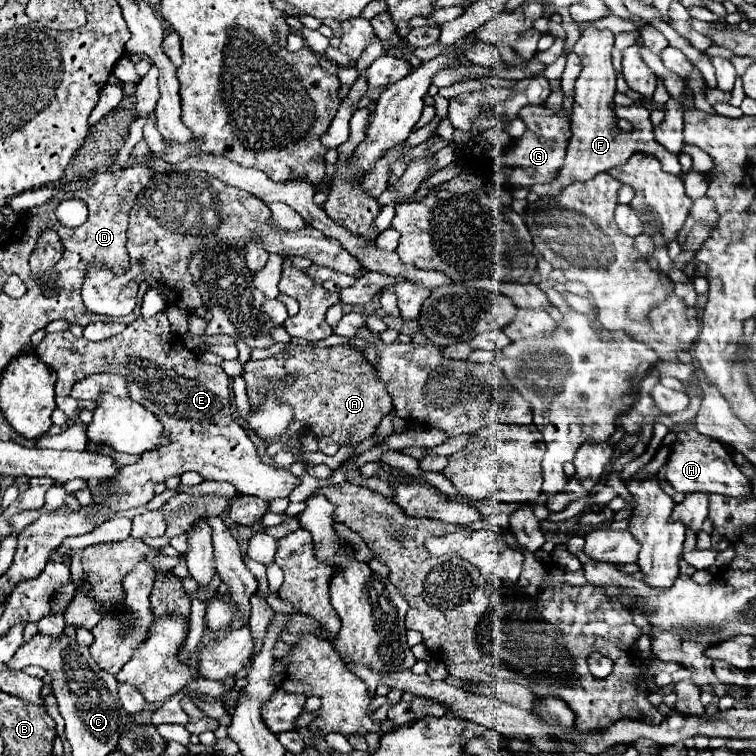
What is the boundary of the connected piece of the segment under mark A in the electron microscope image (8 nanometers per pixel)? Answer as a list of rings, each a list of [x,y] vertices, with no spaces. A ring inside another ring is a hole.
[[[287,343],[287,347],[269,359],[263,361],[247,361],[245,363],[245,375],[247,381],[247,395],[249,399],[255,399],[263,387],[253,387],[257,383],[263,383],[263,379],[273,387],[275,395],[289,403],[295,411],[295,419],[305,425],[305,429],[317,433],[317,437],[329,435],[335,443],[345,445],[349,439],[363,441],[367,435],[374,433],[377,425],[391,411],[391,397],[385,391],[385,385],[377,379],[377,371],[373,365],[361,355],[361,351],[353,347],[299,347]],[[319,363],[325,363],[319,369]],[[295,375],[293,385],[285,385],[283,377]],[[319,423],[325,429],[319,429]]]

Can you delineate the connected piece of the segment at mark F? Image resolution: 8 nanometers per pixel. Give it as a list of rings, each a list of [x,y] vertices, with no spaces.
[[[585,29],[579,37],[579,41],[575,43],[573,51],[579,55],[581,59],[581,75],[575,83],[575,101],[573,101],[573,113],[571,113],[571,139],[567,143],[565,149],[565,165],[561,167],[561,171],[557,173],[557,177],[551,183],[543,183],[543,185],[533,185],[531,189],[539,195],[539,197],[553,197],[557,195],[565,185],[577,181],[587,181],[597,173],[609,171],[611,167],[621,165],[625,159],[631,157],[633,151],[643,149],[643,153],[655,155],[661,163],[663,169],[683,177],[685,173],[679,167],[677,155],[669,153],[665,147],[661,147],[655,137],[653,137],[653,125],[647,123],[647,129],[641,131],[621,131],[615,123],[615,103],[613,103],[613,95],[615,95],[615,69],[611,65],[611,49],[613,49],[613,33],[611,31],[597,31],[597,29]]]

